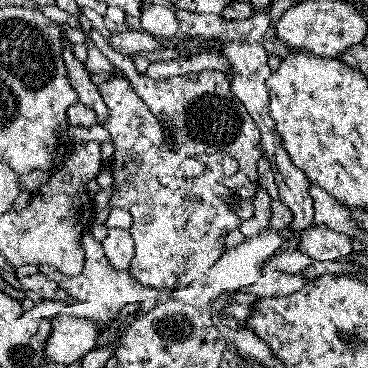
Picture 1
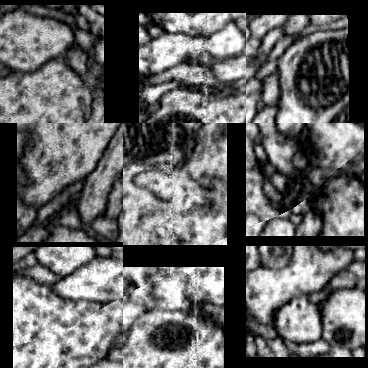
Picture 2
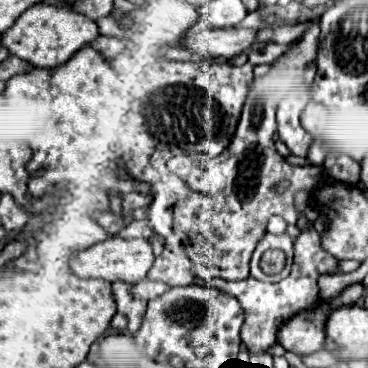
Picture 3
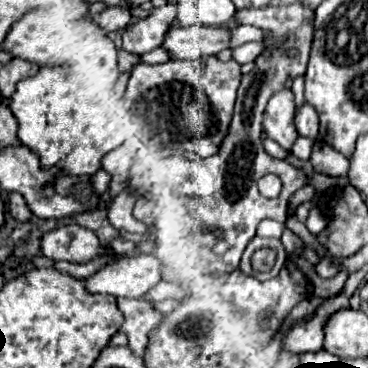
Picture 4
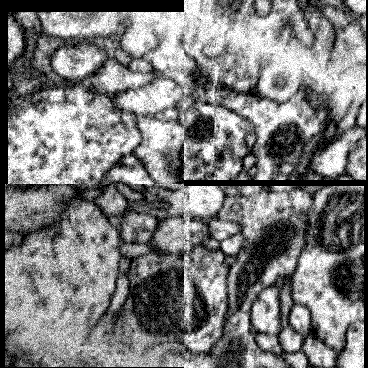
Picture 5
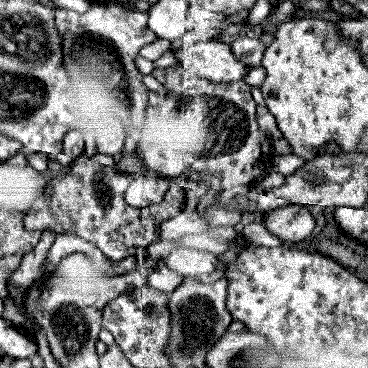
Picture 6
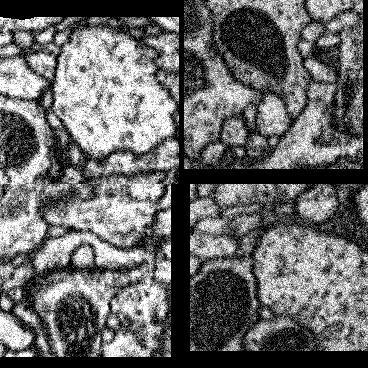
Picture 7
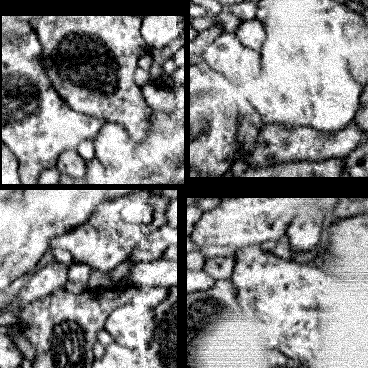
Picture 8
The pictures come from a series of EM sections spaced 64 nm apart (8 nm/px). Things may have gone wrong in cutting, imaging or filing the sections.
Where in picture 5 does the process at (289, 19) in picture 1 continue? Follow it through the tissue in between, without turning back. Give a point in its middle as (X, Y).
(28, 210)

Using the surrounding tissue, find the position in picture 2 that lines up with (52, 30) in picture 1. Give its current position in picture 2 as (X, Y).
(300, 56)

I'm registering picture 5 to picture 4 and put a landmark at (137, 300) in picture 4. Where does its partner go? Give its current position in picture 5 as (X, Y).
(150, 121)

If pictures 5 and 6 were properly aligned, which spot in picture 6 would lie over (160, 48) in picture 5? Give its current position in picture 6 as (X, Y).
(206, 217)

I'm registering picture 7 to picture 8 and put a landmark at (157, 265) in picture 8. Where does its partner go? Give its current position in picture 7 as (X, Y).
(163, 244)

